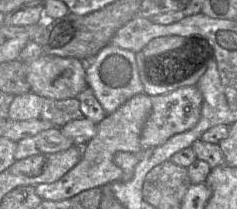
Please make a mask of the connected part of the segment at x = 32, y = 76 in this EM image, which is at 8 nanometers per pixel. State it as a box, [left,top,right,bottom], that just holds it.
[25,55,87,98]

